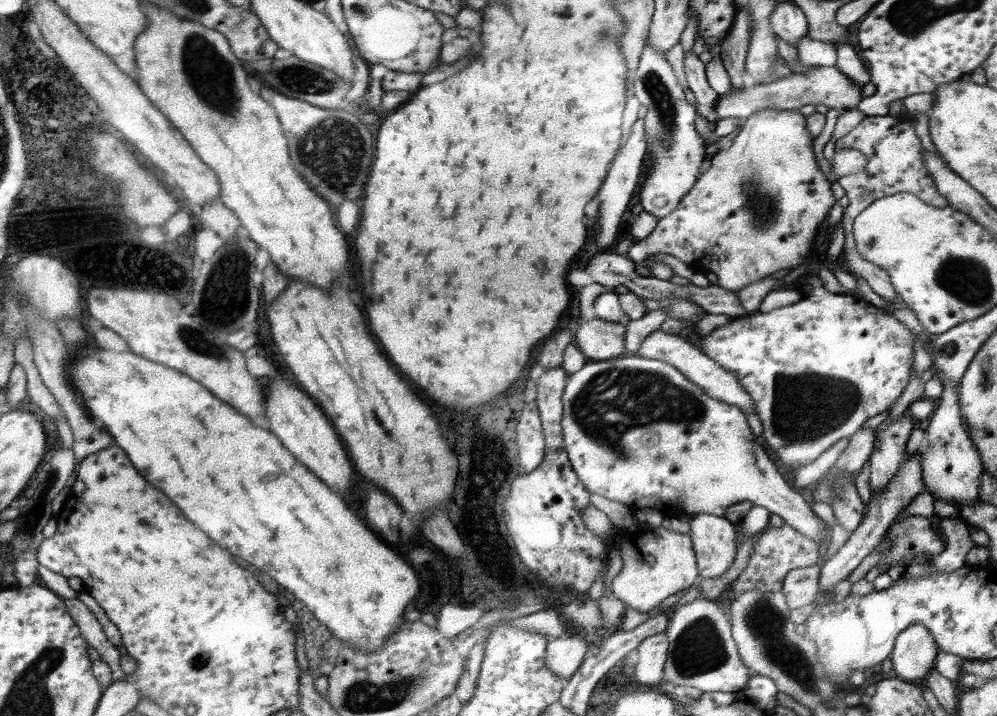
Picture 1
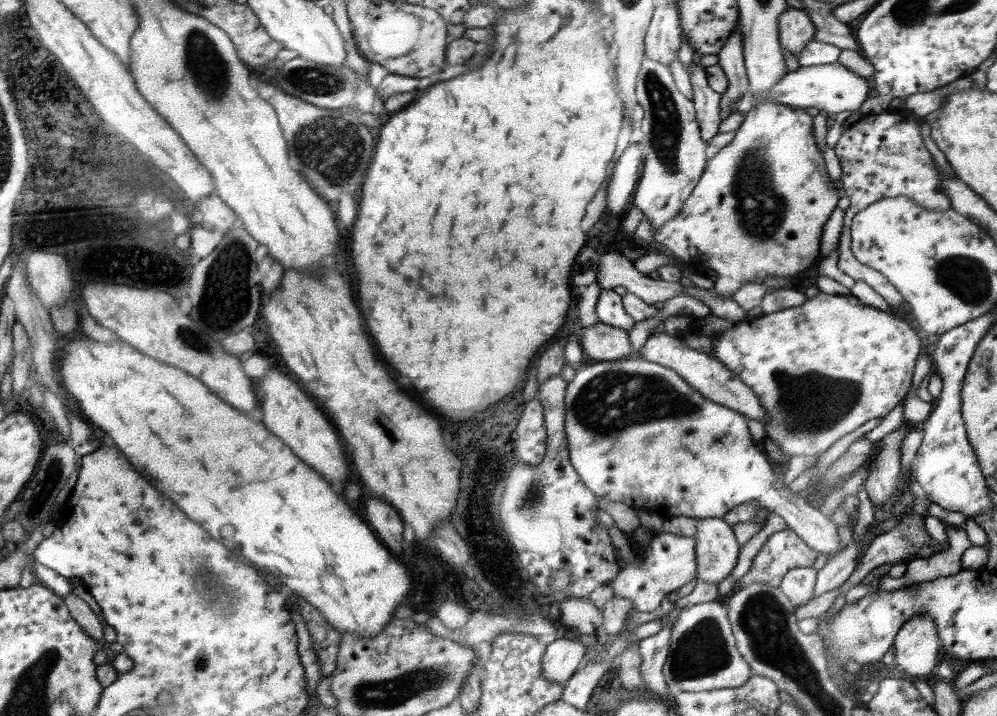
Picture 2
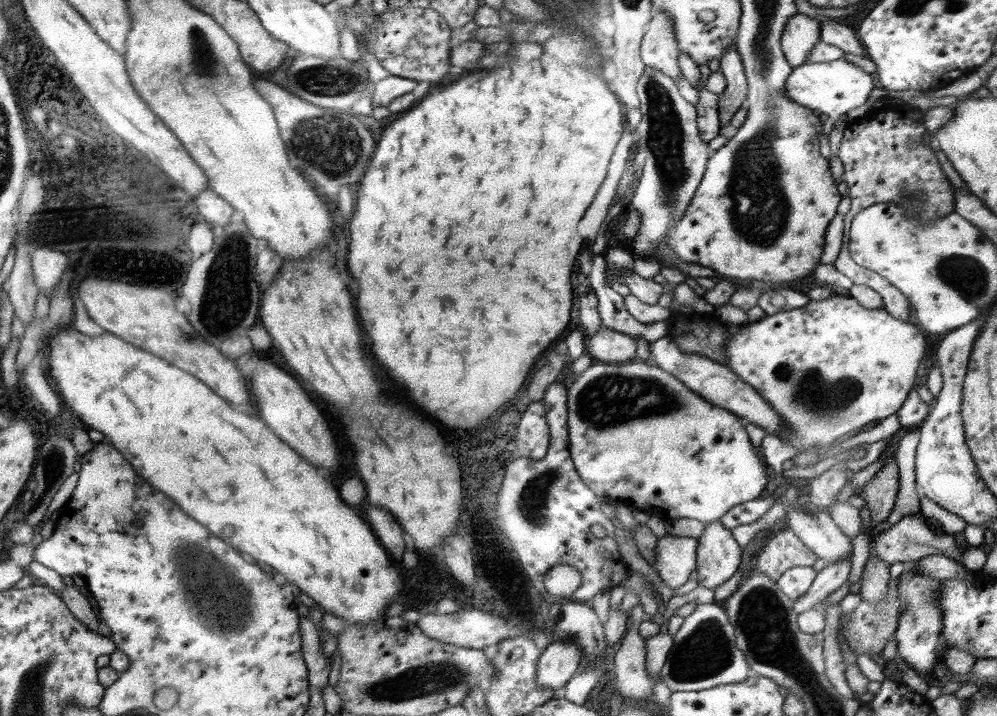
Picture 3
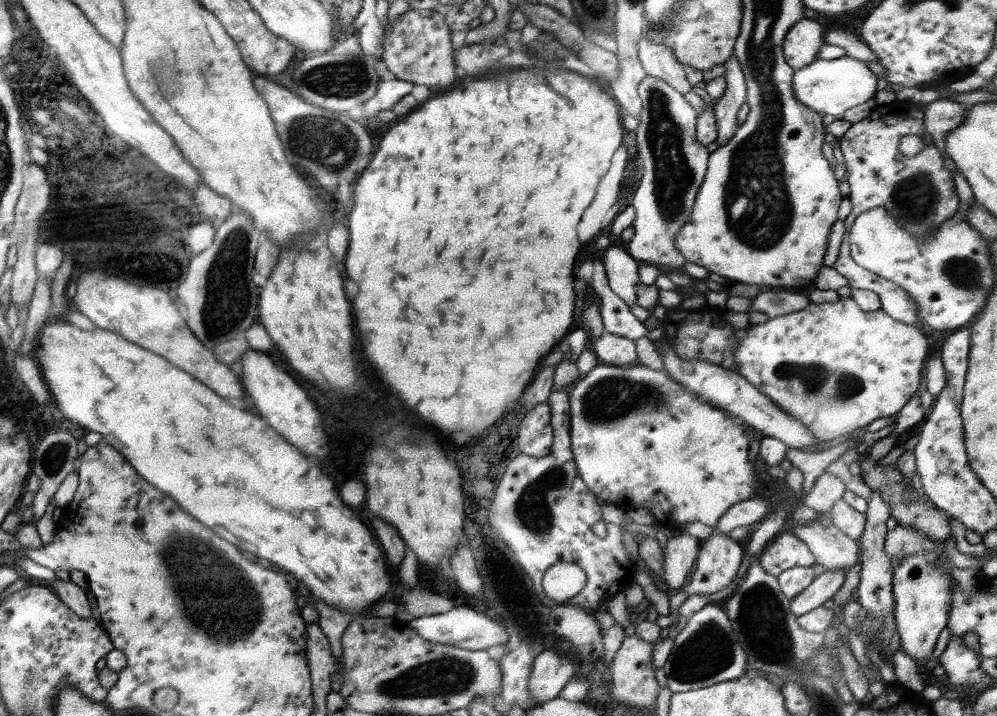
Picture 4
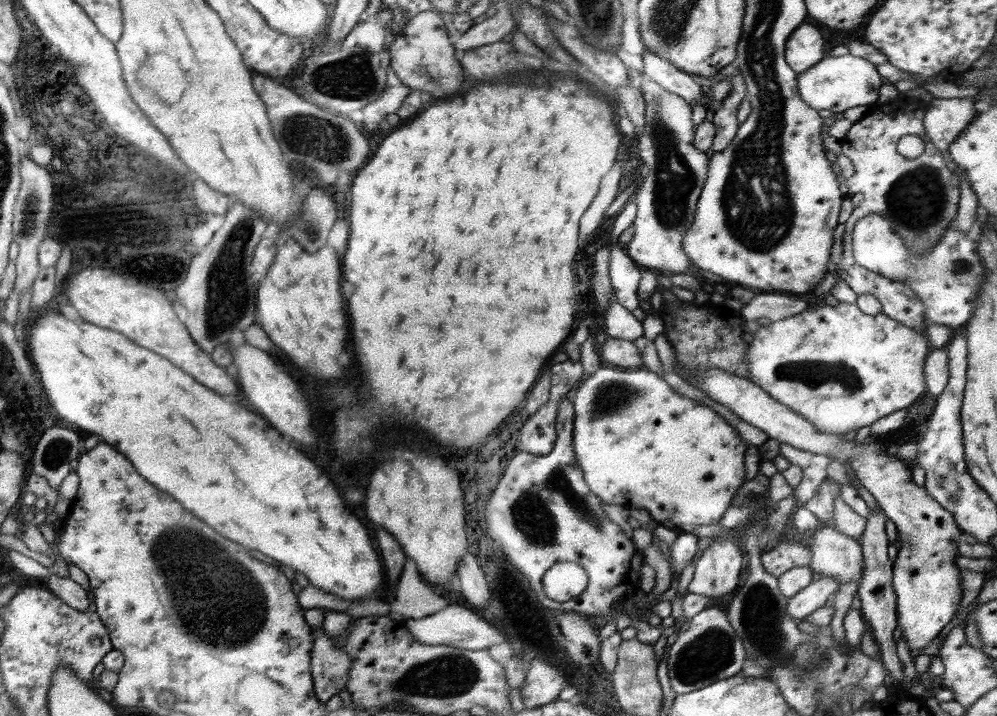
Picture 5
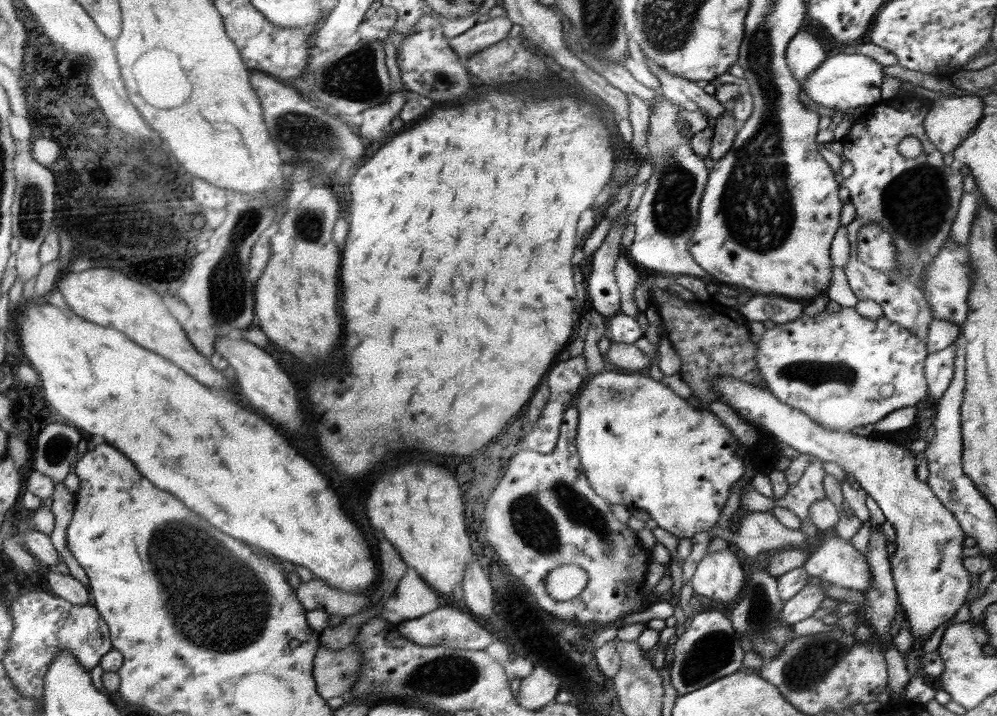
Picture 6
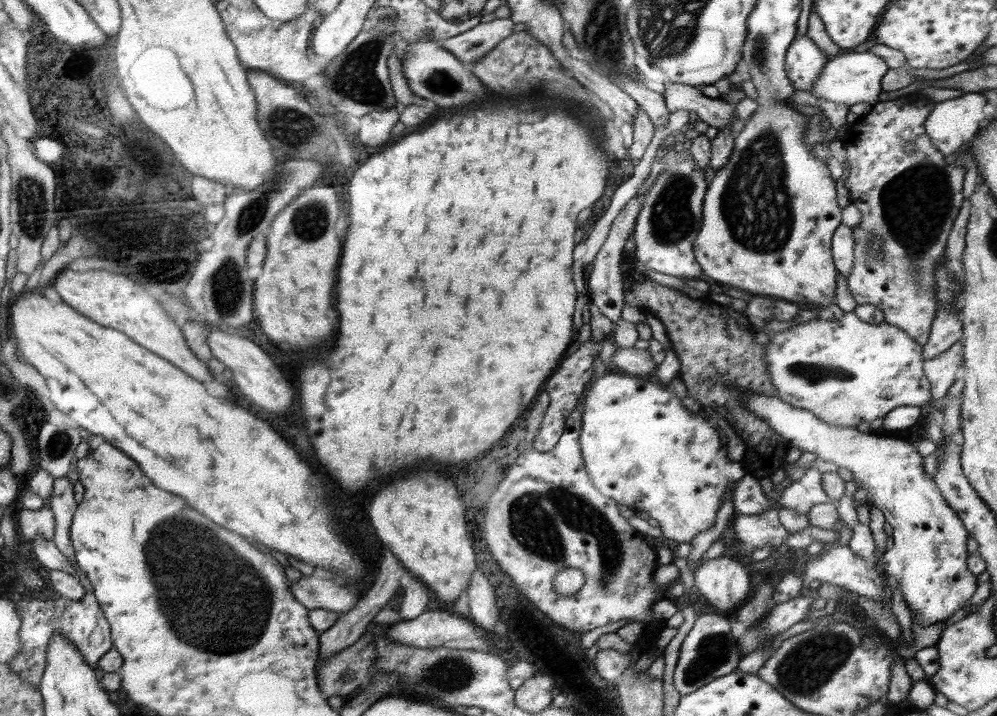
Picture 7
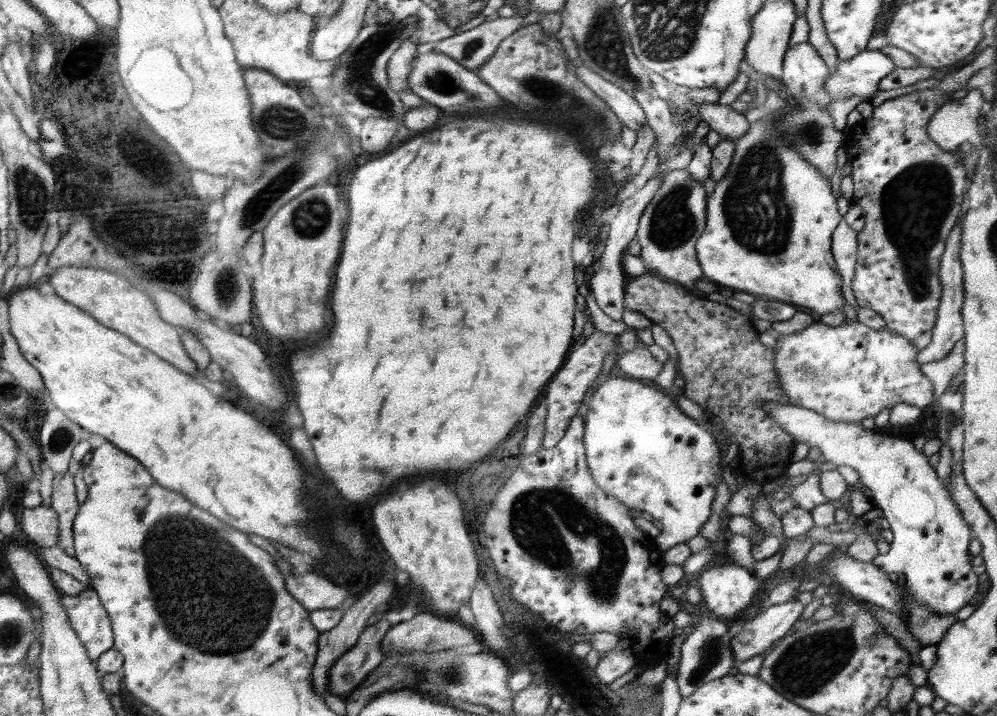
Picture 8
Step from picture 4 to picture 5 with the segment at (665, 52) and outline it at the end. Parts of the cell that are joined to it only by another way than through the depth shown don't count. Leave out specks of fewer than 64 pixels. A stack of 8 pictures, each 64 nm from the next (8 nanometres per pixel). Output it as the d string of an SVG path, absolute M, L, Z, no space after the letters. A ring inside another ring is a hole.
M645 48L643 52L643 72L646 78L657 82L664 90L677 94L680 98L683 98L691 107L697 102L705 105L708 111L708 106L705 101L705 93L700 89L698 85L689 74L678 70L673 62L664 60L659 54L652 52L649 48Z

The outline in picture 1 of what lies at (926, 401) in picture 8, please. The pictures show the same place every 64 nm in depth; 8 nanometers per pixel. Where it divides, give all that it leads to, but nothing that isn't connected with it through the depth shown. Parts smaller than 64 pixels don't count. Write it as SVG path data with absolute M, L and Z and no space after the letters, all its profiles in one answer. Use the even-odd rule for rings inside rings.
M812 278L811 284L813 288L811 294L804 295L796 304L775 308L770 312L757 311L744 314L730 320L725 326L720 326L712 330L712 333L706 337L701 337L696 334L697 323L708 314L701 305L691 300L686 300L685 298L678 298L677 296L667 296L667 298L663 298L660 301L662 301L662 307L667 310L668 318L691 323L690 330L687 329L686 334L693 334L694 337L697 338L697 347L702 351L702 354L706 354L706 356L708 356L710 360L714 360L718 366L722 366L724 370L736 375L738 384L744 388L744 392L748 392L748 396L750 396L752 402L754 402L754 412L758 414L763 424L762 435L764 435L766 444L770 446L770 453L774 459L781 460L783 466L788 467L788 470L792 470L796 464L802 464L802 466L810 465L812 462L815 462L825 450L828 450L833 444L836 444L838 440L852 436L850 437L848 447L840 454L835 466L836 469L840 469L840 471L859 473L864 471L867 467L867 461L870 459L873 451L873 442L875 439L874 428L861 429L862 424L864 424L868 418L878 416L878 414L882 414L884 410L889 410L889 408L898 401L900 395L904 393L904 389L906 389L908 381L910 381L911 370L913 370L912 364L915 361L913 342L916 336L914 336L902 322L899 322L892 314L888 313L886 309L870 305L870 303L863 298L858 298L856 295L830 292L824 288L824 285L818 278Z

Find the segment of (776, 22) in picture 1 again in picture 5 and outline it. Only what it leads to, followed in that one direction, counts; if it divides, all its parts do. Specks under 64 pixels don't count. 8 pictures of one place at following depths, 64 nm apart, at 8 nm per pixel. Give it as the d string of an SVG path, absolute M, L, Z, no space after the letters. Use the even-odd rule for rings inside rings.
M806 20L786 41L785 61L797 75L824 58L824 37L820 27L812 20Z

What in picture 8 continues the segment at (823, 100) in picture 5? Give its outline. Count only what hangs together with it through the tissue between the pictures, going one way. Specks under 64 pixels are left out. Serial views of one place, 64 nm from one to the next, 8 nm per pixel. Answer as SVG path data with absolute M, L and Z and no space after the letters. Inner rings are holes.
M864 49L850 60L839 60L836 68L829 71L825 80L825 89L833 96L834 100L843 98L864 97L871 101L878 92L878 83L884 76L888 76L895 69L895 64L882 51Z

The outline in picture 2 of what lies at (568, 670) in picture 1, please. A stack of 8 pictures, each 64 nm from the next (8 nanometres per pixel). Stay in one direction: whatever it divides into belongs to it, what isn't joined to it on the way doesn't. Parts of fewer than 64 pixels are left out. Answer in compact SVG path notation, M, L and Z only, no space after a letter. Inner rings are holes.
M560 636L545 647L542 674L550 682L565 683L585 663L587 647L578 640Z

